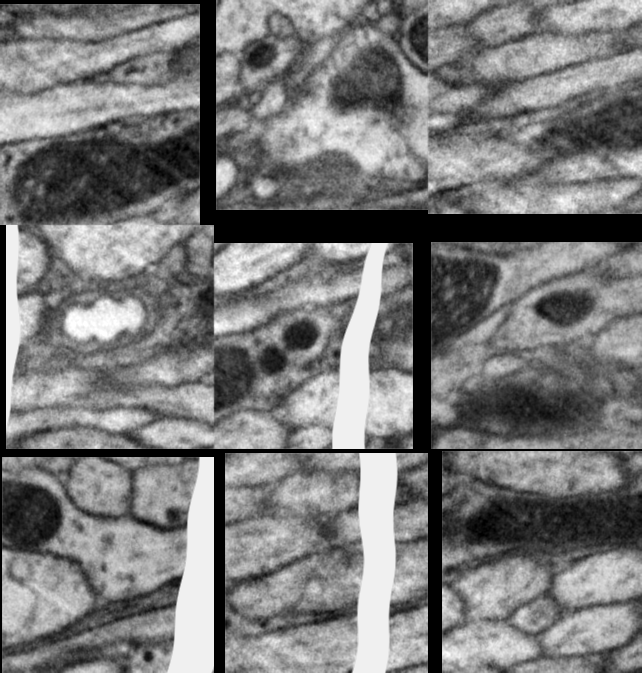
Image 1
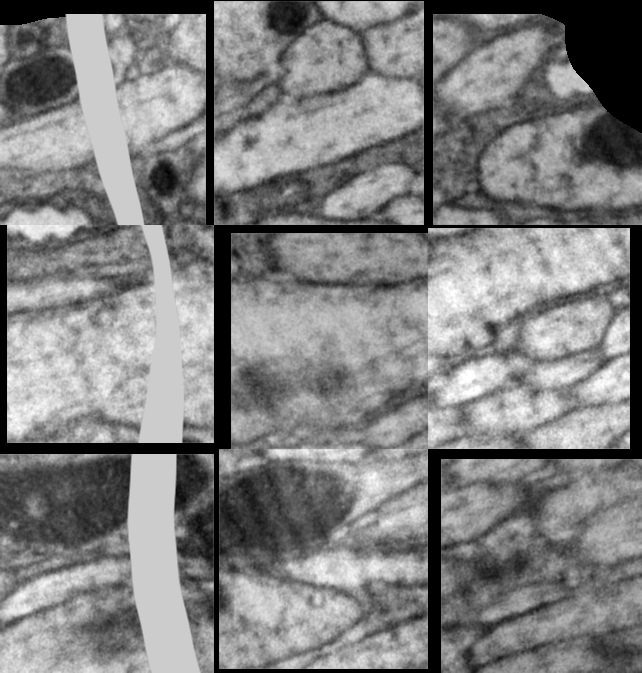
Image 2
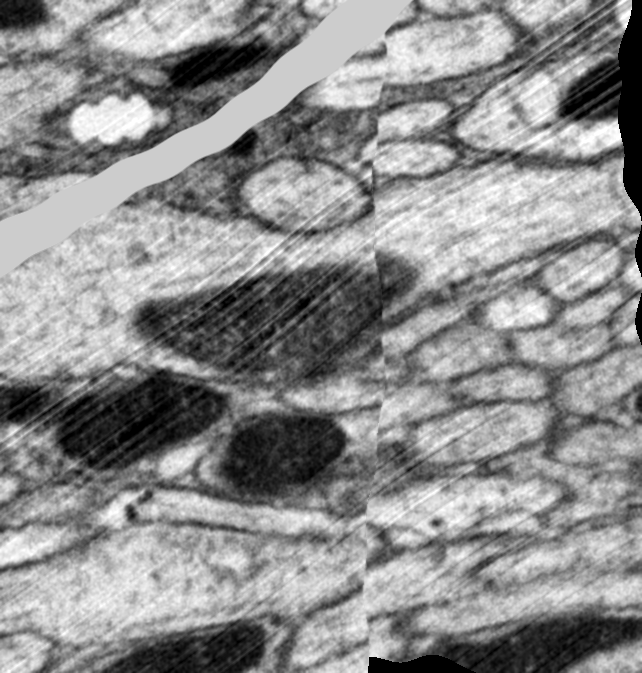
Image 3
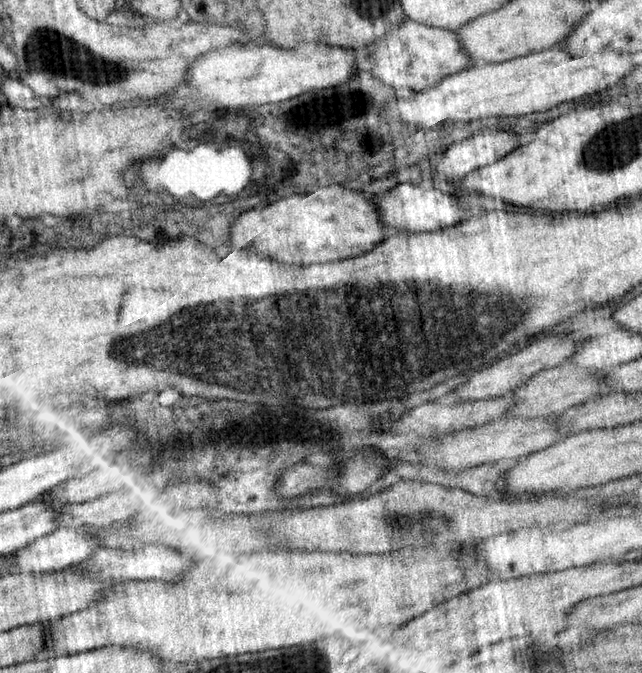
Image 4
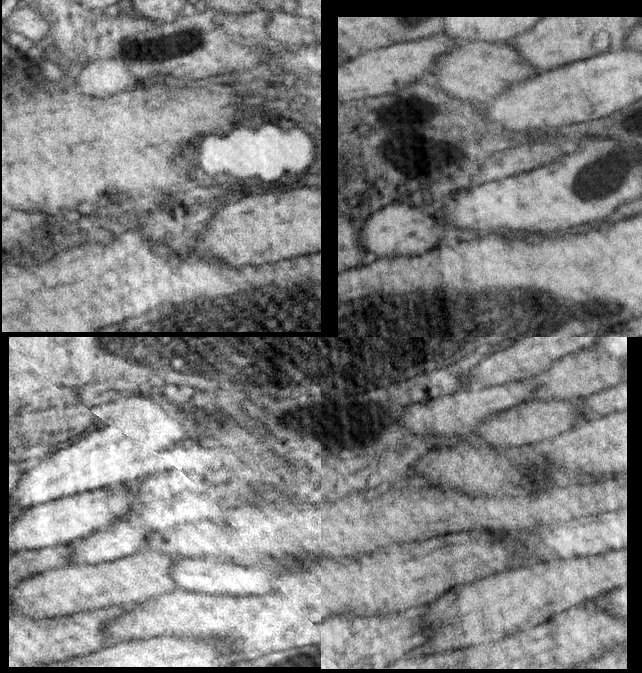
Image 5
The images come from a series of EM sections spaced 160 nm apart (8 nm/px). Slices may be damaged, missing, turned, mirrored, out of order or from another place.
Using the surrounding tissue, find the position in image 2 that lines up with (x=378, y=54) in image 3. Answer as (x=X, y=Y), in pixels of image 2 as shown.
(x=357, y=94)

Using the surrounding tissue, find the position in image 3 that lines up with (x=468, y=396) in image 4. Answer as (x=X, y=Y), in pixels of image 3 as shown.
(x=416, y=344)

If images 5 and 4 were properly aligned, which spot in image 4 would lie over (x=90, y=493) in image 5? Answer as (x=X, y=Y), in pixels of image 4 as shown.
(x=89, y=489)

